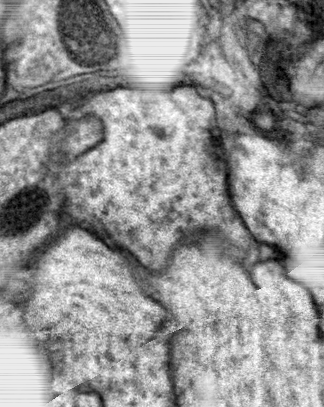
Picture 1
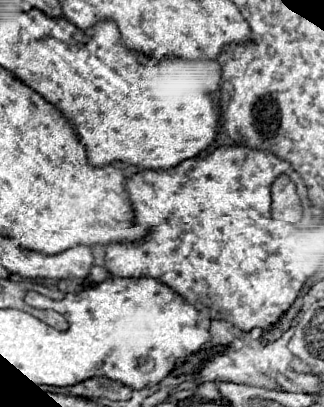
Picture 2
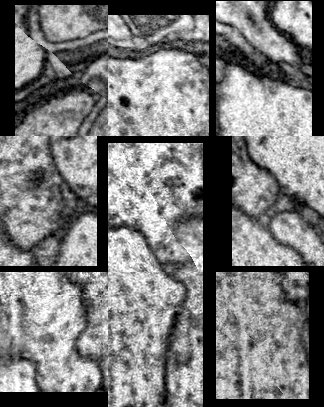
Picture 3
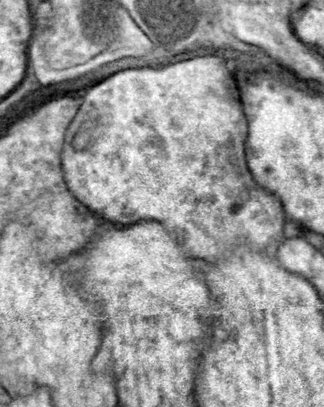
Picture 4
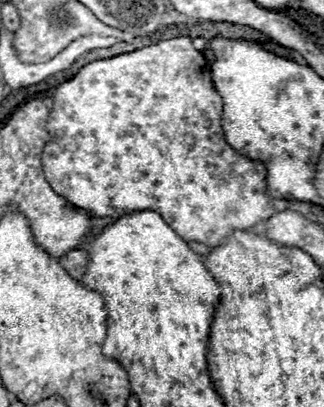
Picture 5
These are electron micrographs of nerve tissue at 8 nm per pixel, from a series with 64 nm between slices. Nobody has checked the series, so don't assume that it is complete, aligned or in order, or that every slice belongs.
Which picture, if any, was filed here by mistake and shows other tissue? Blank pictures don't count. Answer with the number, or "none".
none

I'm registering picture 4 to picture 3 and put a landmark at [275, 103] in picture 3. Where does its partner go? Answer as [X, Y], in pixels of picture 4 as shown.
[305, 121]

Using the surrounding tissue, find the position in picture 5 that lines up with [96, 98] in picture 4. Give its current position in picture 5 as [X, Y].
[68, 95]

